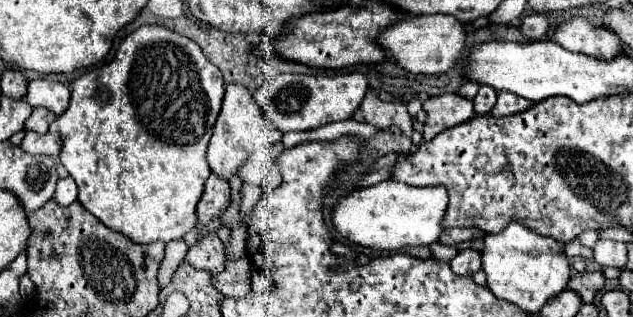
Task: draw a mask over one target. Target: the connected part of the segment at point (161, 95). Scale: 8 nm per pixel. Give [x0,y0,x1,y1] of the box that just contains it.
[49,25,225,243]

